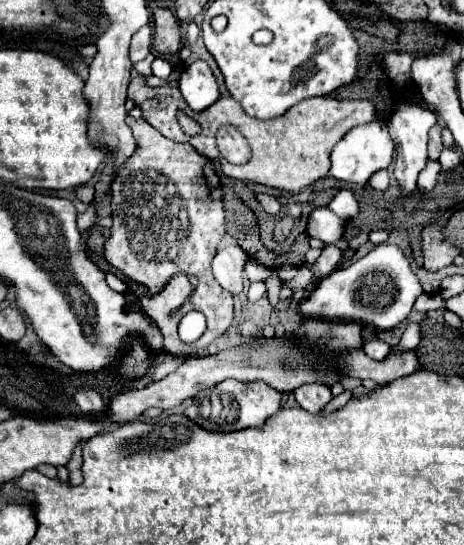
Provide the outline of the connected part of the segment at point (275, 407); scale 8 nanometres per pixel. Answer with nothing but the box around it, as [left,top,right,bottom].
[184,380,282,432]

